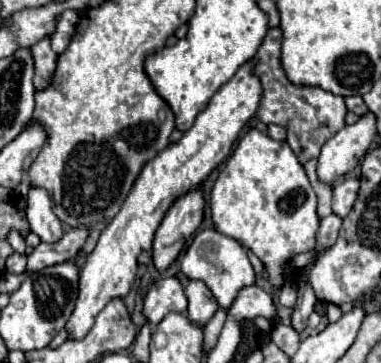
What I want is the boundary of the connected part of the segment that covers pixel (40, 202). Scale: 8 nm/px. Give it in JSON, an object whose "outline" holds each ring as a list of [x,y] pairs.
{"outline":[[[29,187],[27,195],[27,221],[31,231],[41,237],[45,243],[55,243],[63,235],[63,225],[53,213],[53,205],[49,193],[41,187]]]}

